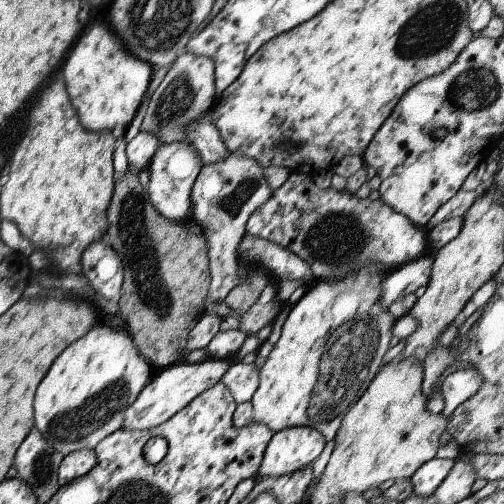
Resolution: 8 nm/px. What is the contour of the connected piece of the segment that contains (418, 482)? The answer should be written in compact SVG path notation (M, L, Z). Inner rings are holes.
M431 458L411 476L413 492L427 497L434 494L441 480L450 472L455 460L450 458Z

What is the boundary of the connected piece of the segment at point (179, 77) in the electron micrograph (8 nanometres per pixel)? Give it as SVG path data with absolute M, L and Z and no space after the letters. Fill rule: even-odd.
M185 51L171 64L169 72L152 98L144 101L144 108L138 116L135 131L156 134L159 136L159 146L162 143L186 141L185 128L204 113L210 112L217 96L213 58Z

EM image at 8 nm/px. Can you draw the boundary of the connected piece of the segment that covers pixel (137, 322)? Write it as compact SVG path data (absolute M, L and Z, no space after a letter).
M128 171L121 181L115 181L115 191L113 192L113 197L111 198L107 210L108 226L105 230L104 236L102 236L102 239L120 255L123 264L123 283L118 300L120 301L120 306L122 307L124 316L126 317L124 325L128 328L128 332L134 339L139 353L157 372L161 369L169 367L170 365L183 361L184 356L187 355L187 342L191 330L194 326L196 326L200 317L205 313L204 305L211 285L211 274L209 271L209 260L207 257L205 236L203 234L192 234L189 228L184 228L182 224L162 216L162 214L160 214L156 210L156 207L151 203L149 192L146 191L146 188L144 188L144 186L140 183L138 177L139 176L135 176Z

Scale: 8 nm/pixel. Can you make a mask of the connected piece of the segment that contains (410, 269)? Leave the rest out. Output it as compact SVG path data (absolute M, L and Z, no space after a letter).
M420 255L392 270L383 282L381 307L388 309L395 300L416 292L420 286L427 286L431 280L434 261L429 255Z

